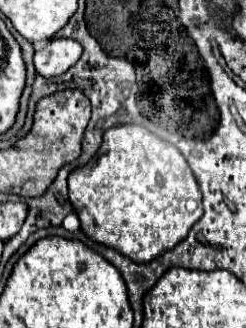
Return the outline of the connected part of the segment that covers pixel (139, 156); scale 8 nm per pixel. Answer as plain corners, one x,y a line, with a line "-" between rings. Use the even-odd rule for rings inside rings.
115,125
103,133
101,147
93,155
93,161
71,171
69,201
81,221
81,229
89,239
117,249
135,263
147,263
173,249
187,237
189,229
203,215
197,179
181,151
141,125

